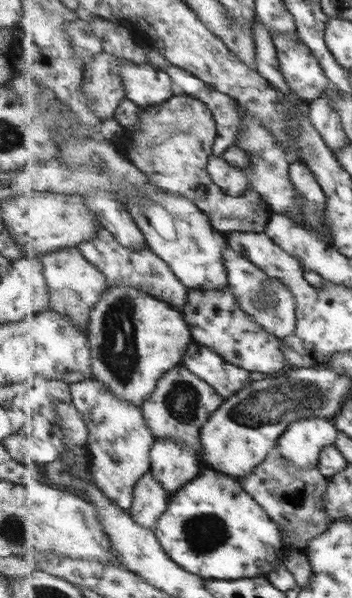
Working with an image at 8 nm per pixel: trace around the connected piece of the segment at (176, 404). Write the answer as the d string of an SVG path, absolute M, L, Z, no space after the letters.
M182 364L173 368L160 380L156 391L141 407L144 409L145 421L148 422L149 429L153 430L156 437L183 440L185 444L201 454L204 447L201 429L225 401L207 381Z

